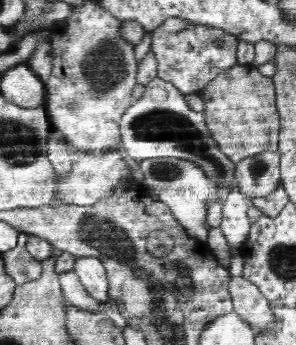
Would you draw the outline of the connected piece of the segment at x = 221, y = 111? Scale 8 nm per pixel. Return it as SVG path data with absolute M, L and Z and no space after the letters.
M236 63L222 71L216 79L198 93L204 101L204 120L220 150L234 163L265 150L278 151L280 117L276 107L276 86L273 78L263 76L256 67Z

